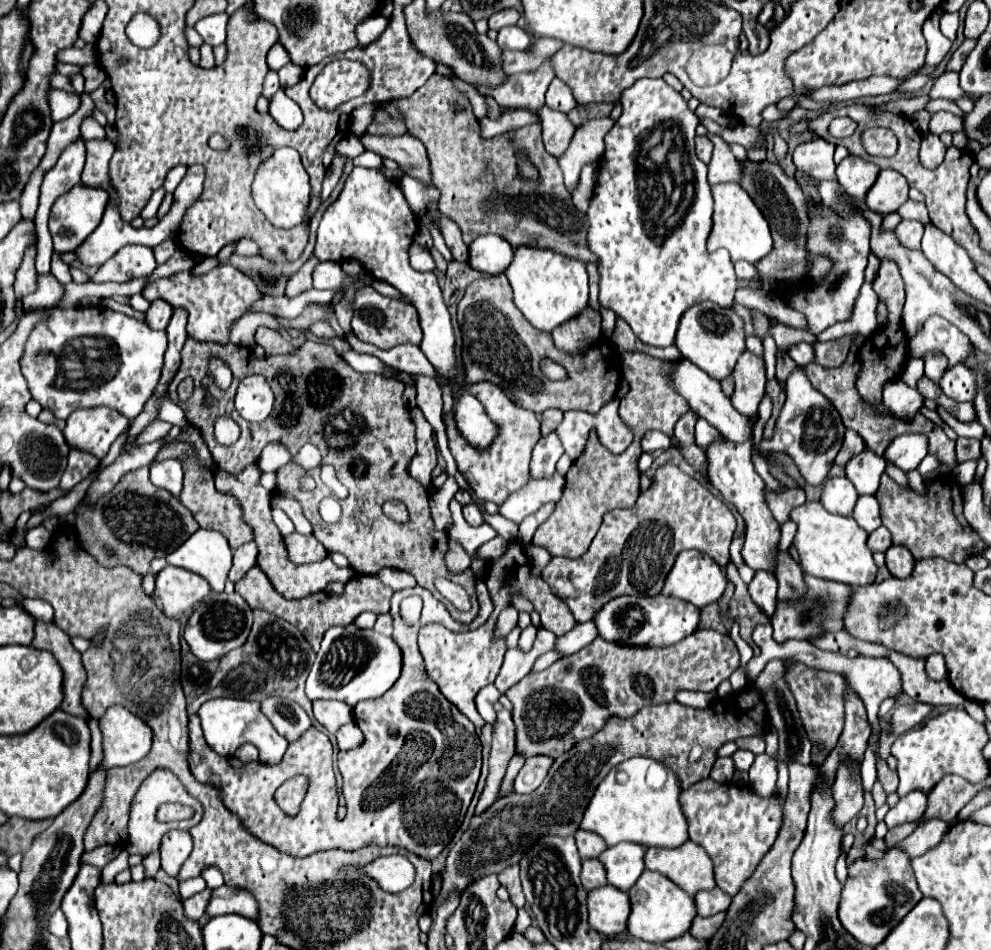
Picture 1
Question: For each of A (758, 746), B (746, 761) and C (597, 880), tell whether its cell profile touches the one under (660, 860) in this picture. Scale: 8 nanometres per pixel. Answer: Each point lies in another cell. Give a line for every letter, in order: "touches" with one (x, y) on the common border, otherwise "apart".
A: apart
B: apart
C: apart

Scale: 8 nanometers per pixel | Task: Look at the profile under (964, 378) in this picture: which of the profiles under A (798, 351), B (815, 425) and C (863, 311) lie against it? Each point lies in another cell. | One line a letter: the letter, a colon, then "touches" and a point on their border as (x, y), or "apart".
A: apart
B: apart
C: apart

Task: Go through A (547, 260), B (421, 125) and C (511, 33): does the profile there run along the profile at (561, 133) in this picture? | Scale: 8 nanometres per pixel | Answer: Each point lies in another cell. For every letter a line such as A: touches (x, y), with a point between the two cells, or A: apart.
A: apart
B: touches (544, 145)
C: apart

